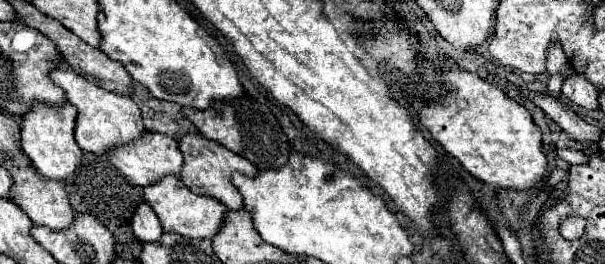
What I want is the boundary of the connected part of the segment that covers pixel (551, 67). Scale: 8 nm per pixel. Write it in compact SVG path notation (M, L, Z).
M552 44L548 48L548 62L546 62L546 70L548 70L548 76L556 76L556 74L564 74L566 78L572 76L574 72L570 70L570 64L568 64L568 58L564 56L562 48L558 44Z

